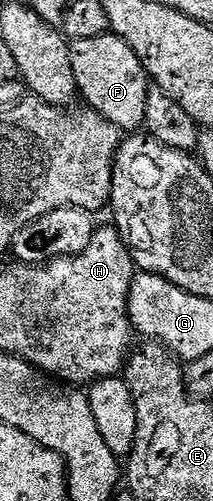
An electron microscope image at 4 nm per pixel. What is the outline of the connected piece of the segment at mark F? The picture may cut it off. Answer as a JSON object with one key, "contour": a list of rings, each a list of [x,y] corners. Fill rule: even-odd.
{"contour":[[[110,32],[101,34],[100,37],[87,42],[79,42],[73,47],[70,63],[72,64],[77,93],[91,106],[87,107],[95,115],[118,132],[124,132],[124,130],[141,131],[143,129],[146,120],[146,99],[148,97],[146,86],[148,87],[148,79],[138,57],[132,53],[126,42],[123,42],[121,38],[115,38],[113,33]]]}

